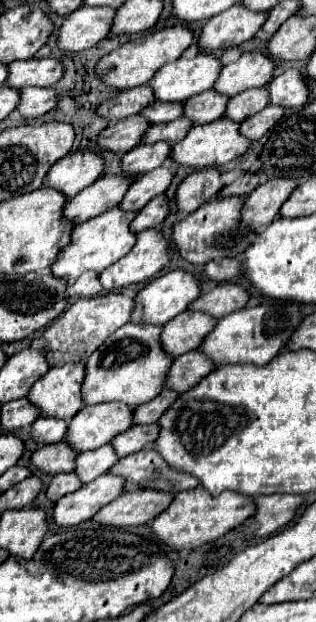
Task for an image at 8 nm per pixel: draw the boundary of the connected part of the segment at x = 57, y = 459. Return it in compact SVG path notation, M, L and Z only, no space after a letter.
M60 441L60 443L38 447L32 453L30 463L38 471L56 475L56 473L70 473L74 469L74 457L76 457L76 453L64 441Z

